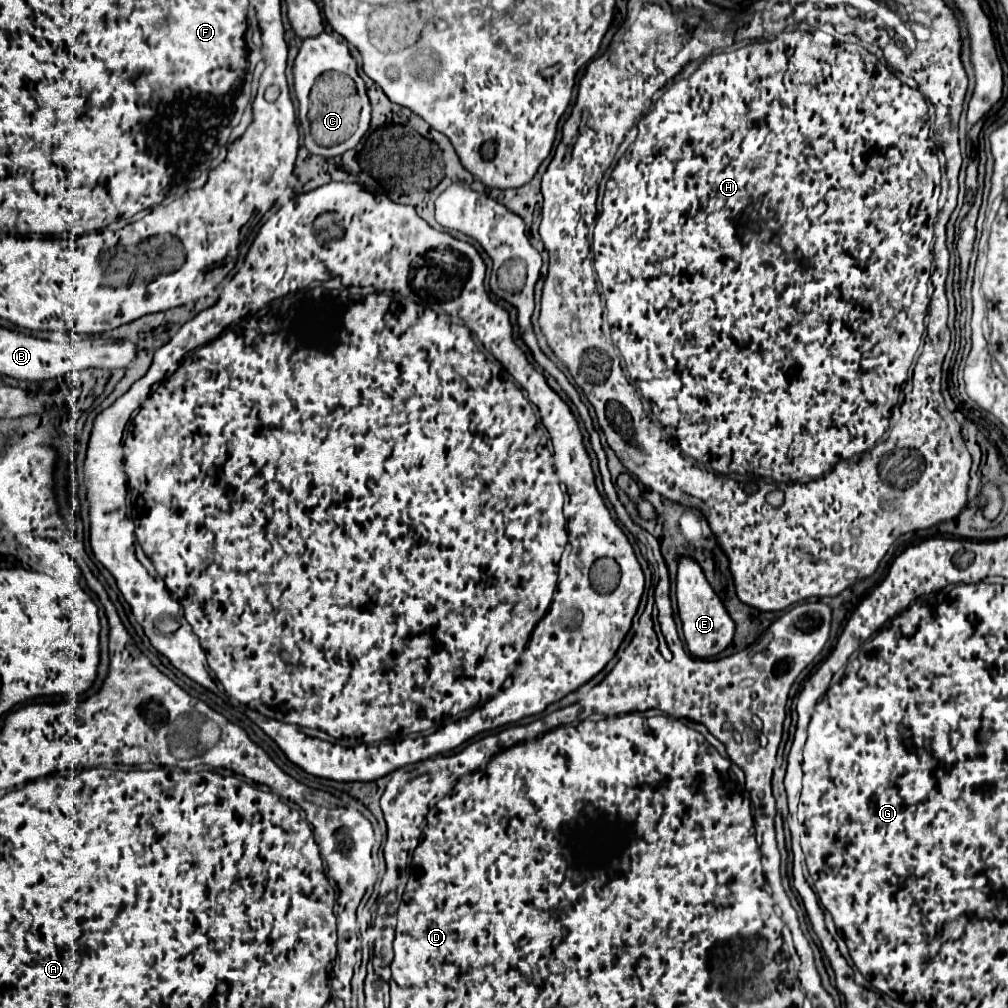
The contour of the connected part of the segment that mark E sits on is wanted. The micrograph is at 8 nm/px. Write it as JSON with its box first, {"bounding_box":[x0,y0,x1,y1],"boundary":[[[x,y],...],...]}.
{"bounding_box":[676,556,736,658],"boundary":[[[678,556],[676,564],[678,564],[676,598],[678,598],[678,614],[680,614],[680,620],[682,620],[682,626],[684,626],[686,646],[698,658],[716,656],[732,642],[736,624],[728,616],[722,600],[716,596],[716,592],[708,584],[700,564],[696,564],[694,558],[690,558],[690,556]]]}

